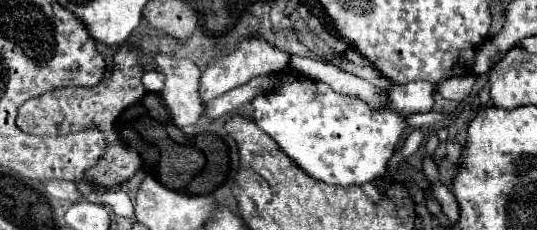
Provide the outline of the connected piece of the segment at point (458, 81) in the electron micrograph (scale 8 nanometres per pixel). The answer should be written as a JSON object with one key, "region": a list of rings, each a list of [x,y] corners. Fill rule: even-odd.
{"region":[[[453,78],[451,82],[441,84],[439,92],[441,92],[441,96],[449,96],[449,100],[455,100],[461,104],[469,96],[473,84],[475,84],[473,78]]]}

